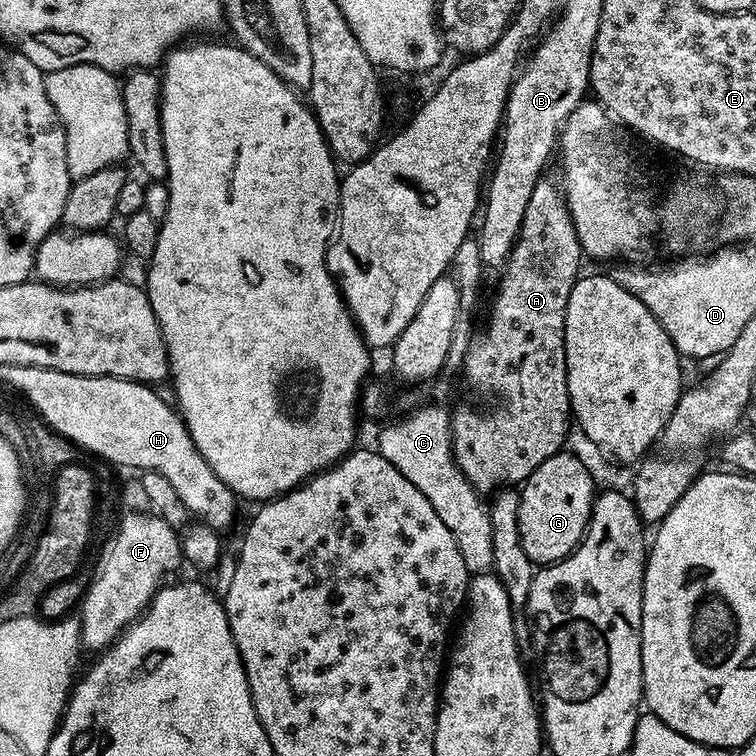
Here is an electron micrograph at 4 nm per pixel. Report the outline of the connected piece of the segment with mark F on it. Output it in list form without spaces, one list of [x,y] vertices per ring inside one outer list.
[[[128,512],[119,521],[118,527],[103,542],[104,549],[100,552],[100,561],[96,564],[96,576],[91,577],[88,593],[78,608],[80,622],[80,643],[92,654],[99,654],[113,644],[121,632],[134,620],[140,618],[140,613],[152,603],[156,593],[165,583],[164,575],[175,570],[182,564],[181,537],[177,529],[172,528],[157,514],[148,512]]]

